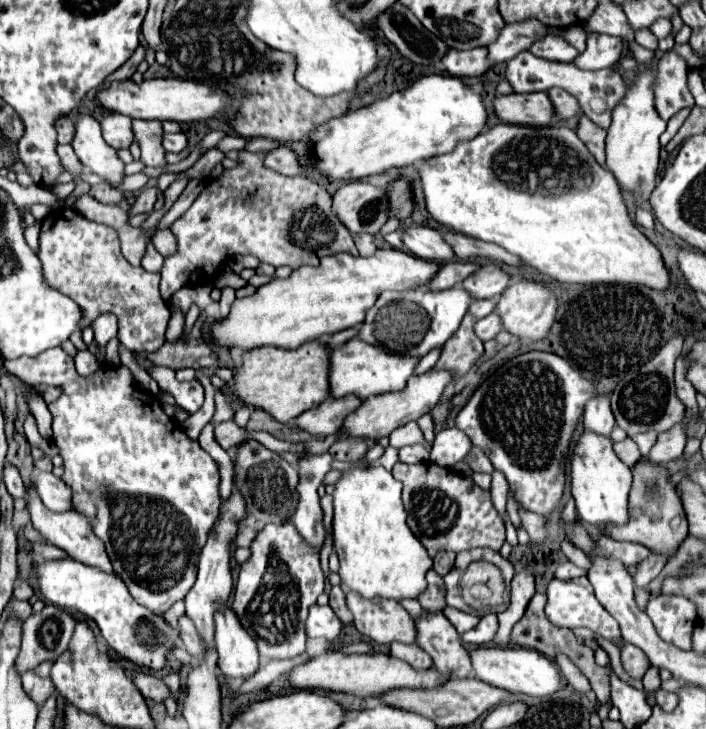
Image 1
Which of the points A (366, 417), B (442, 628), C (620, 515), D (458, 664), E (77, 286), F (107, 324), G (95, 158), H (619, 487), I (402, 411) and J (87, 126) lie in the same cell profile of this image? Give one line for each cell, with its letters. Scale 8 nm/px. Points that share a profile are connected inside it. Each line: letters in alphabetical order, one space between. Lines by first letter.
A I
B D
C H
E
F
G J

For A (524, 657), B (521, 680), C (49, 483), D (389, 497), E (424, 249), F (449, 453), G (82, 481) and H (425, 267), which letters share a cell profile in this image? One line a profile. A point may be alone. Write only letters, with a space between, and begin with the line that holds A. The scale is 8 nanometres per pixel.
A B
C
D
E
F
G
H

